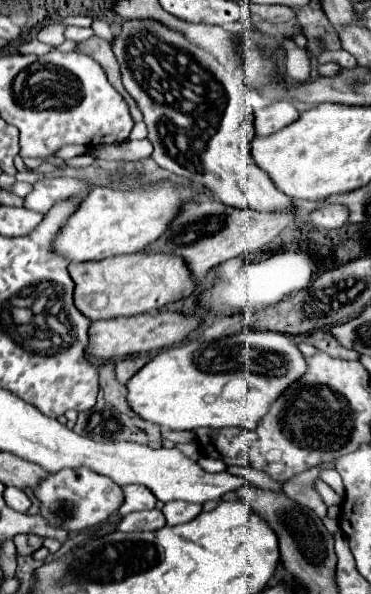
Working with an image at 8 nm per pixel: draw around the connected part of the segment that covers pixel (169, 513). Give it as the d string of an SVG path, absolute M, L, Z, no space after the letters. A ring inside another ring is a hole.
M169 501L163 507L163 515L167 519L167 525L179 525L185 521L195 519L201 513L201 505L185 503L185 501Z

